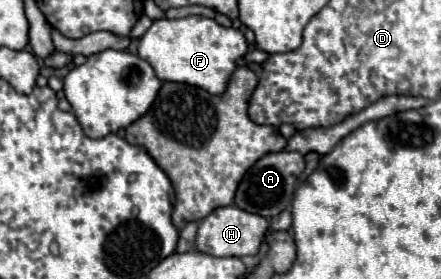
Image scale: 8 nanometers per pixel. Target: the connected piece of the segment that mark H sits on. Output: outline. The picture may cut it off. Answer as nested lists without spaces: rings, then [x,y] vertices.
[[[226,206],[226,208],[216,208],[200,222],[196,244],[198,250],[204,250],[206,254],[212,256],[240,256],[240,258],[254,256],[266,232],[268,232],[268,220],[264,216],[240,210],[238,206]]]

